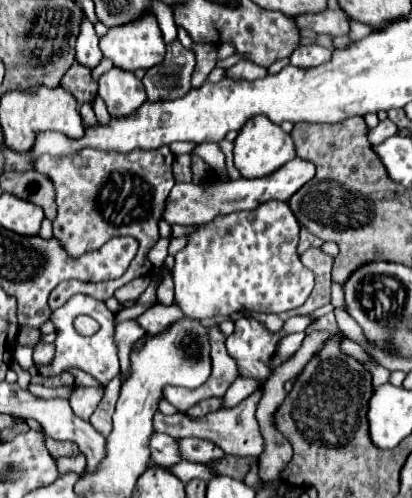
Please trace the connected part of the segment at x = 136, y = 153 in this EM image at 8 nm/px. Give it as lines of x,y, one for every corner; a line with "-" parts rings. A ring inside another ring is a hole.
162,146
160,150
132,150
128,154
82,148
72,156
54,158
50,154
42,154
36,160
36,170
48,176
54,184
58,204
58,216
54,220
54,238
62,244
70,258
80,258
82,254
100,248
114,236
134,236
140,242
138,254
130,262
126,274
122,274
120,278
98,284
82,280
66,280
58,284
50,294
52,310
64,306
74,294
86,294
104,302
114,296
120,286
152,272
152,264
146,254
160,238
158,220
164,214
166,198
174,186
172,162
174,154
168,146

